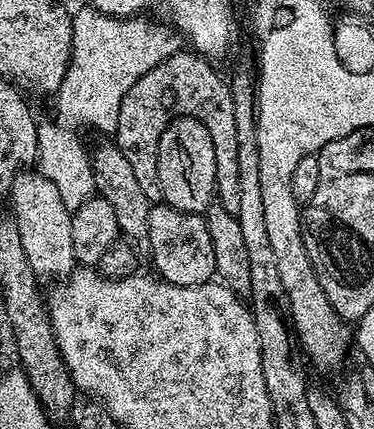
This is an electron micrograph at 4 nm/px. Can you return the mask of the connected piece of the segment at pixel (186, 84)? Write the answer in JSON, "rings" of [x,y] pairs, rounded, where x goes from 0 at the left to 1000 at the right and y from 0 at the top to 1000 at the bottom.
{"rings":[[[479,119],[439,138],[396,175],[353,193],[353,212],[332,221],[321,240],[321,277],[310,303],[310,333],[332,352],[332,371],[353,389],[377,443],[398,462],[414,457],[422,436],[422,336],[439,296],[471,268],[511,268],[543,282],[570,319],[578,343],[578,380],[586,406],[615,403],[618,490],[642,483],[642,387],[631,371],[631,305],[626,273],[615,266],[620,221],[612,196],[570,161],[553,135],[516,119]]]}

